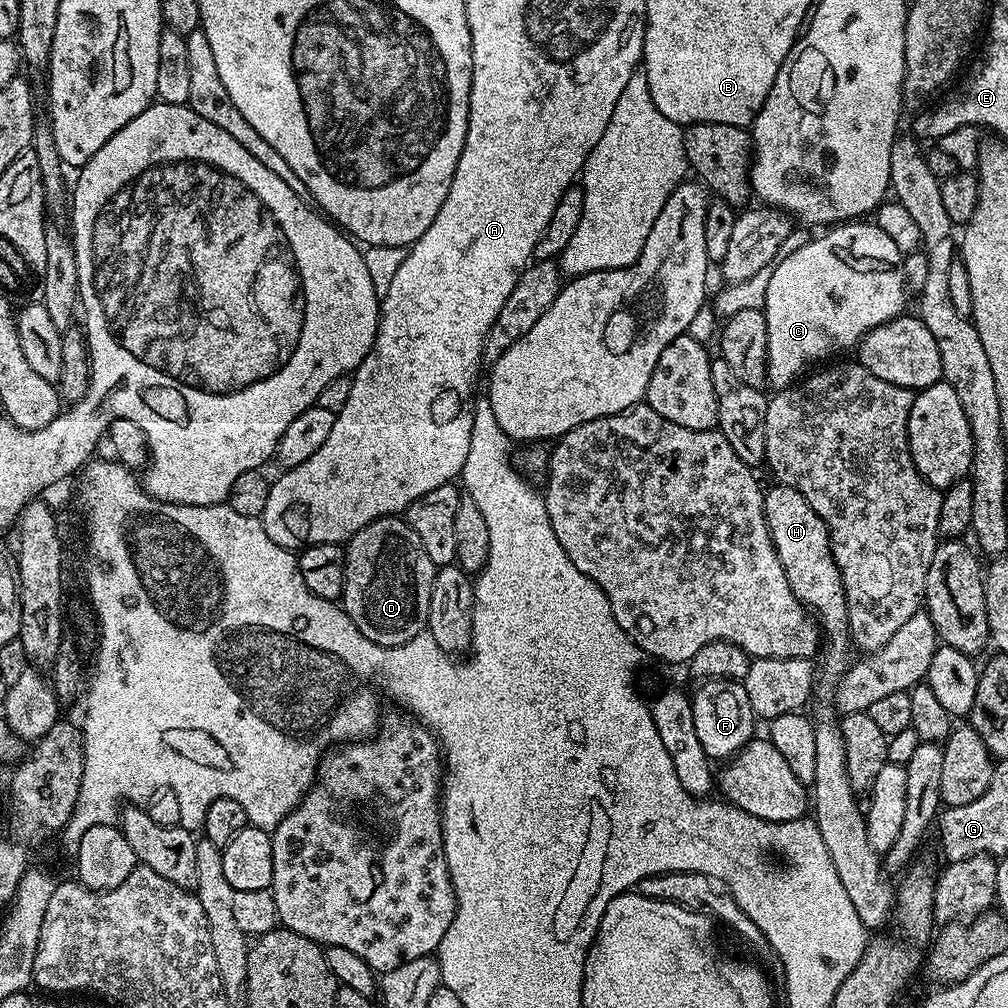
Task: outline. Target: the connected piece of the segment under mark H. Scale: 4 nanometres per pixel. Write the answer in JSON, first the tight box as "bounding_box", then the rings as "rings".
{"bounding_box":[764,482,850,705],"rings":[[[779,482],[773,485],[772,489],[769,487],[764,493],[766,526],[770,530],[778,562],[782,562],[782,570],[786,570],[786,582],[790,582],[790,590],[794,590],[801,604],[811,609],[822,629],[824,641],[818,649],[819,676],[814,696],[817,701],[820,699],[822,703],[831,705],[836,685],[846,674],[850,663],[848,611],[842,574],[832,557],[832,543],[826,522],[818,518],[814,506],[810,506],[810,502],[806,502],[806,498],[798,494],[798,490]]]}

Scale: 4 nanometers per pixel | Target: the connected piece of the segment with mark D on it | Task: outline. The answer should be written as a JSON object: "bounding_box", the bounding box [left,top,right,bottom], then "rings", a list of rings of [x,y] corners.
{"bounding_box":[344,515,437,648],"rings":[[[399,515],[380,516],[362,530],[358,530],[346,542],[344,553],[344,612],[358,626],[358,630],[370,642],[383,648],[397,648],[399,644],[410,642],[417,634],[425,631],[430,610],[430,590],[436,577],[437,565],[430,562],[430,554],[422,546],[422,541],[414,530]]]}

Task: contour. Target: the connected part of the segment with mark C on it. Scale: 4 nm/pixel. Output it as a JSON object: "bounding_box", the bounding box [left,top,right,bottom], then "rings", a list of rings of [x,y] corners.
{"bounding_box":[762,222,906,390],"rings":[[[845,222],[829,227],[825,232],[828,232],[825,236],[817,235],[794,254],[777,259],[771,269],[762,311],[768,331],[767,383],[773,384],[773,389],[776,390],[792,387],[809,369],[824,362],[819,360],[824,360],[843,348],[855,349],[860,339],[870,330],[889,324],[905,311],[906,287],[901,268],[902,253],[879,226],[874,222]]]}

